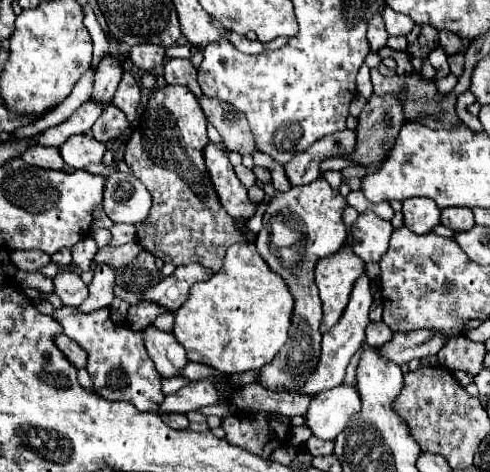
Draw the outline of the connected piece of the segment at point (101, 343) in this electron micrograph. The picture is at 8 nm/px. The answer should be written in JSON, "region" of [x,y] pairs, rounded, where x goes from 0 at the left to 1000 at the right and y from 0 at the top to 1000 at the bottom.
{"region":[[[129,648],[112,657],[108,669],[129,691],[129,708],[178,742],[178,788],[202,839],[218,847],[259,847],[288,873],[324,873],[324,856],[337,839],[329,831],[329,797],[292,733],[292,703],[271,703],[263,691],[235,691],[222,674],[222,653],[173,665],[149,648]]]}

